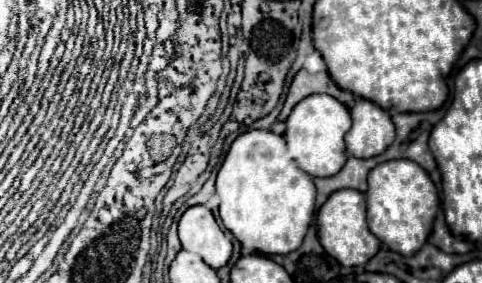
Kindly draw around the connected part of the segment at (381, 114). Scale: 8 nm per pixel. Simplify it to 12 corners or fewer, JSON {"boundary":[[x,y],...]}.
{"boundary":[[367,99],[351,107],[347,151],[381,155],[395,141],[387,111]]}

